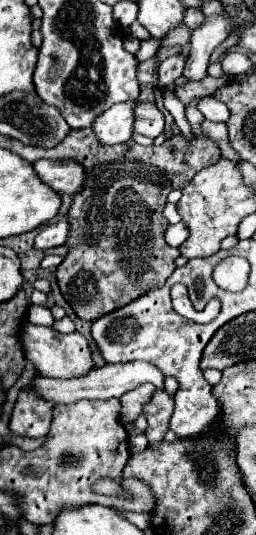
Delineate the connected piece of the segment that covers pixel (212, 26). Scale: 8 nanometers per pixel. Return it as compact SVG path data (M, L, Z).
M212 16L206 18L206 24L192 32L190 38L190 56L184 68L184 78L190 82L200 82L208 76L208 64L210 54L216 46L220 46L228 34L232 32L232 26L228 18L224 16Z

